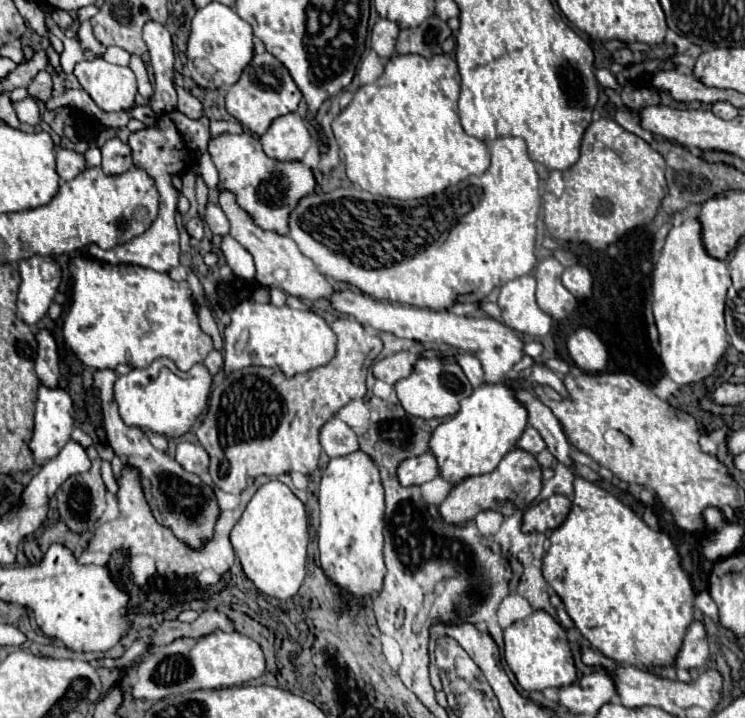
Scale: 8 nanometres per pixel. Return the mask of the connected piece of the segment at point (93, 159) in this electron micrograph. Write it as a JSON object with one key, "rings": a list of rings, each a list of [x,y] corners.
{"rings":[[[91,147],[83,153],[83,159],[85,159],[85,165],[87,167],[99,167],[101,165],[101,151],[98,147]]]}

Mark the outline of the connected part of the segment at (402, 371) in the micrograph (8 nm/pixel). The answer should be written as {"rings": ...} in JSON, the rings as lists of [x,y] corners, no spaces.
{"rings":[[[409,351],[395,353],[395,355],[385,357],[385,359],[381,359],[381,361],[375,363],[373,375],[377,379],[383,379],[389,385],[395,385],[399,379],[407,377],[413,371],[415,359],[417,359],[417,353],[409,353]]]}

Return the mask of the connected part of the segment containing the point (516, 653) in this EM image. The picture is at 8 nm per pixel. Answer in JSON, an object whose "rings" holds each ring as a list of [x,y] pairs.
{"rings":[[[533,611],[529,617],[515,621],[505,629],[505,661],[517,683],[525,691],[543,691],[545,687],[565,687],[577,677],[565,629],[545,611]]]}

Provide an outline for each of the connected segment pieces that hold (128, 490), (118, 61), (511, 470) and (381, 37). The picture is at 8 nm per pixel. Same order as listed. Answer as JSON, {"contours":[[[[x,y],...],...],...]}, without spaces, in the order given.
{"contours":[[[[123,465],[123,473],[121,473],[121,479],[117,485],[119,485],[119,491],[115,497],[117,497],[117,503],[121,509],[121,517],[105,523],[103,527],[99,527],[95,531],[95,537],[91,541],[93,551],[125,549],[129,555],[141,555],[141,553],[151,555],[157,563],[159,575],[167,575],[167,577],[173,577],[173,575],[178,577],[193,576],[197,578],[200,588],[219,583],[223,573],[231,569],[235,551],[229,543],[229,535],[217,535],[215,539],[205,543],[201,549],[191,549],[181,539],[175,539],[175,535],[171,533],[169,527],[163,527],[155,521],[151,509],[149,509],[149,503],[145,501],[143,487],[135,487],[135,485],[141,485],[137,469],[129,469],[127,465]]],[[[109,47],[107,51],[105,51],[105,55],[103,55],[103,59],[105,61],[109,61],[109,63],[115,63],[115,65],[129,65],[129,53],[127,51],[123,51],[121,47]]],[[[511,449],[501,459],[501,463],[497,465],[497,469],[493,473],[469,477],[465,481],[461,481],[459,485],[455,485],[451,489],[451,493],[447,495],[447,499],[439,505],[439,515],[445,523],[461,527],[463,523],[475,519],[475,515],[481,511],[493,509],[493,511],[503,513],[505,505],[513,505],[515,509],[523,509],[525,495],[527,495],[527,505],[529,505],[539,495],[539,491],[541,491],[541,467],[539,467],[537,459],[523,449]]],[[[379,19],[371,29],[371,47],[379,57],[391,57],[395,53],[397,37],[399,27],[389,19]]]]}

